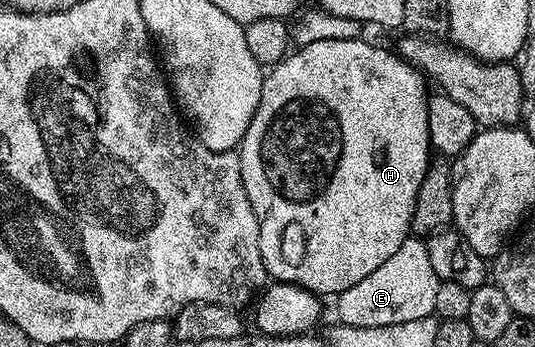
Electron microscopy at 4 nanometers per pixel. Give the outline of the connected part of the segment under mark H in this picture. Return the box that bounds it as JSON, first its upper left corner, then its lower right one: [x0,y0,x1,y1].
[239,38,431,298]

